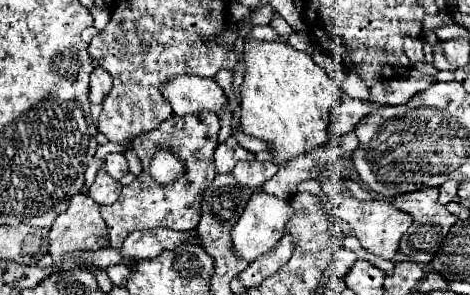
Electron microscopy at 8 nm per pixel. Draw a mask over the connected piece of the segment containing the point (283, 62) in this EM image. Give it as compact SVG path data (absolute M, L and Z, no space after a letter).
M247 41L243 51L245 79L241 85L241 129L257 139L269 143L271 161L277 165L287 165L291 159L305 155L329 141L329 127L333 119L333 109L343 97L341 89L325 75L325 71L313 63L309 53L297 51L287 43L259 43Z

